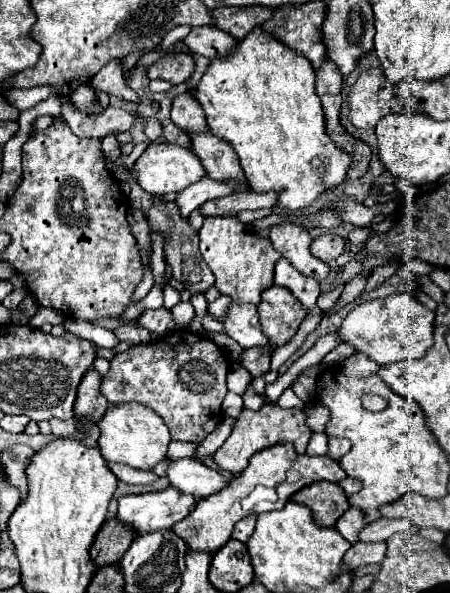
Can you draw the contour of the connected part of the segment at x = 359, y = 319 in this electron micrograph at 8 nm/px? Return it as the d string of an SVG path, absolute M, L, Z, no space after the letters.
M402 292L388 298L362 302L344 318L336 334L340 342L354 346L356 352L362 352L380 366L386 366L402 360L424 358L434 342L434 322L432 310L422 306L410 294Z

